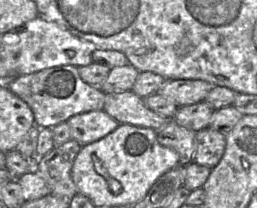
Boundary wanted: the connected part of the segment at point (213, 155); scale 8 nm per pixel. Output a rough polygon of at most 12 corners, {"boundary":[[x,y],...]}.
{"boundary":[[197,131],[193,162],[214,168],[225,152],[226,135]]}

